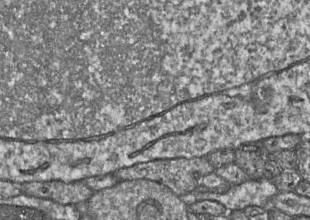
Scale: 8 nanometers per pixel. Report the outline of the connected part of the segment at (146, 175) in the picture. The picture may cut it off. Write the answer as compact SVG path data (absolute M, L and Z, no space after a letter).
M207 157L157 159L122 168L114 174L120 181L147 179L163 184L177 196L195 191L199 180L214 172Z

